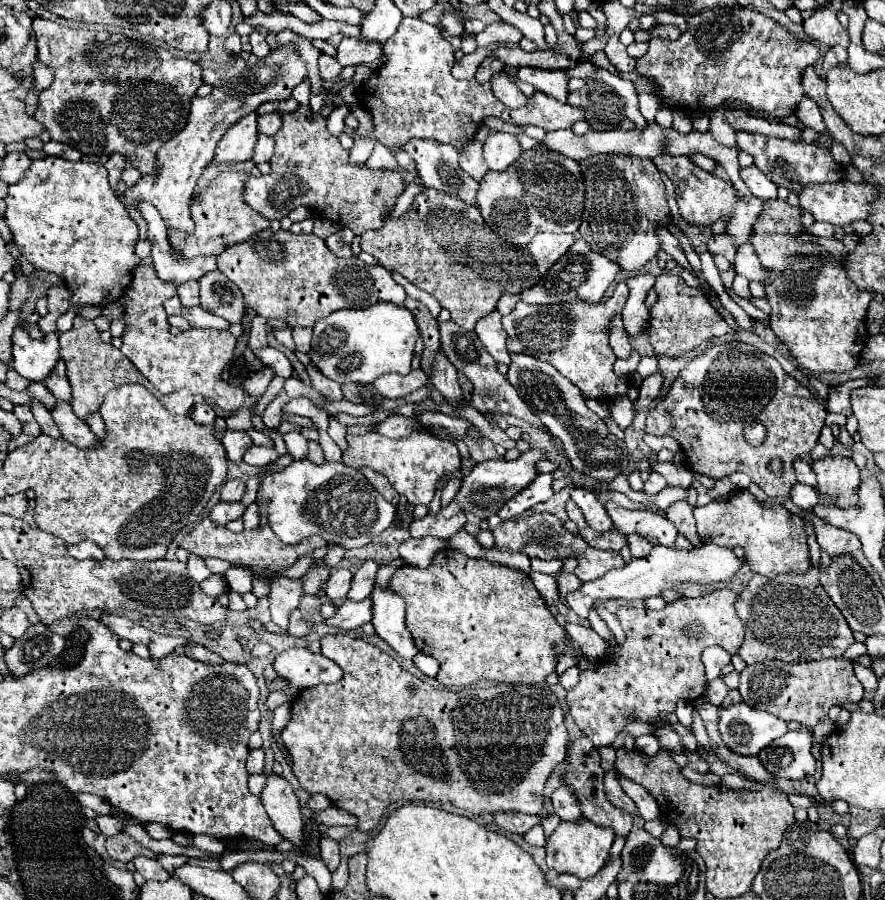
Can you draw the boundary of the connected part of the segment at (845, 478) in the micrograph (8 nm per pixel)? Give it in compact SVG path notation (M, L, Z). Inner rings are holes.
M825 456L813 462L817 474L817 492L837 496L837 506L847 508L855 504L855 490L861 482L861 472L851 458Z

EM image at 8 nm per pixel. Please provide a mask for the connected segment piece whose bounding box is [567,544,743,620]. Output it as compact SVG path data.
M705 544L699 550L693 552L683 552L683 550L673 550L667 546L655 546L647 556L643 558L633 558L629 564L625 564L619 570L611 570L609 574L585 582L579 590L571 592L567 596L567 602L571 610L579 618L587 618L589 610L599 604L601 600L609 598L625 598L625 600L637 600L645 596L659 596L661 590L667 588L677 588L683 582L699 582L699 584L711 584L711 582L727 582L739 568L743 560L735 558L731 548L721 548L715 544Z

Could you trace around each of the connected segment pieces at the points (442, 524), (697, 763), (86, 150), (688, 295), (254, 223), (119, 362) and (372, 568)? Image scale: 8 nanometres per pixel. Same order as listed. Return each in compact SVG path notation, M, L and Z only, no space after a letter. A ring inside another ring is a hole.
M451 502L449 506L441 508L439 514L427 514L425 518L413 520L411 524L411 536L413 538L425 538L425 536L433 536L433 538L451 538L451 534L463 530L465 526L465 514L463 510Z
M683 752L685 756L687 756L687 766L691 768L691 770L695 770L695 772L699 772L699 774L707 774L707 772L711 772L709 770L709 764L703 760L703 756L699 754L699 752Z
M39 16L33 20L33 32L37 38L37 58L55 72L53 84L39 94L39 108L35 110L35 120L51 134L51 140L75 146L81 154L125 154L139 172L151 174L155 170L157 150L187 122L189 112L181 112L181 98L193 98L203 84L201 66L123 34L69 28Z
M669 272L661 274L655 282L655 292L659 294L659 300L651 310L647 334L651 336L651 344L657 354L681 356L683 352L697 348L705 340L713 340L733 332L723 320L723 316L715 312L713 306L707 302L705 294L699 288L689 286L681 276Z
M225 170L219 174L219 178L227 180L215 180L211 182L200 194L200 198L191 200L191 218L195 222L193 234L180 230L168 229L170 244L175 250L179 250L185 258L195 258L195 256L209 256L209 254L221 254L227 246L235 242L245 242L253 234L269 228L269 220L263 218L259 212L253 208L245 206L243 202L243 186L247 182L245 172L233 172ZM215 190L215 192L213 192ZM211 196L211 198L209 198Z
M75 318L73 320L73 328L65 334L59 334L59 354L67 364L67 378L69 384L73 388L73 412L83 420L87 414L97 412L99 406L103 404L103 398L107 396L109 390L115 390L123 384L143 384L147 386L157 398L161 398L157 394L157 390L141 376L141 372L133 366L133 362L121 354L121 350L113 348L113 344L107 344L99 338L99 332L95 328L93 322L83 320L83 318Z
M367 560L355 574L353 574L353 580L351 580L351 590L347 594L349 600L355 600L355 602L361 602L363 598L371 596L373 588L375 588L375 576L377 576L377 570L379 566L371 560Z

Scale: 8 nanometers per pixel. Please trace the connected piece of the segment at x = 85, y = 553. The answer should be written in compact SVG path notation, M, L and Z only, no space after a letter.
M81 542L81 544L73 544L73 546L67 546L69 554L75 556L77 560L87 560L87 558L93 558L93 560L103 560L105 554L103 550L95 544L95 542Z

